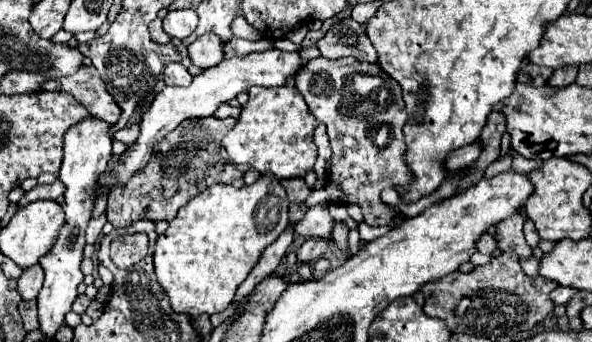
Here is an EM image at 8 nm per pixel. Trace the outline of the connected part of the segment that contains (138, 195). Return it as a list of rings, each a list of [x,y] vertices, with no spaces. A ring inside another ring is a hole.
[[[216,116],[194,118],[180,124],[170,136],[170,146],[166,150],[156,152],[156,158],[150,158],[150,162],[138,174],[134,174],[126,186],[116,186],[110,192],[106,208],[108,222],[112,222],[116,228],[124,228],[140,218],[152,222],[170,222],[182,206],[186,206],[198,192],[212,184],[232,184],[242,188],[242,172],[220,156],[220,142],[234,124],[234,118],[220,120]]]

